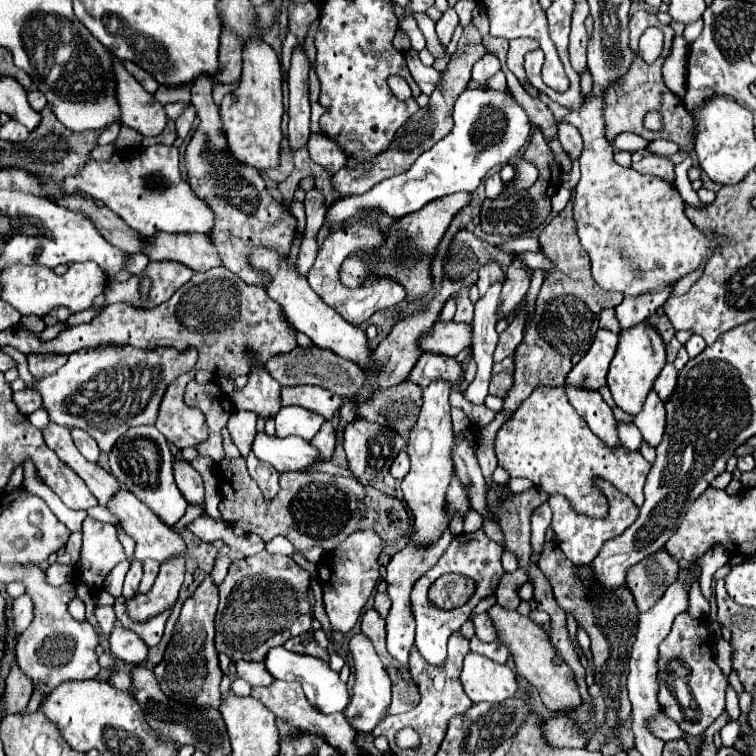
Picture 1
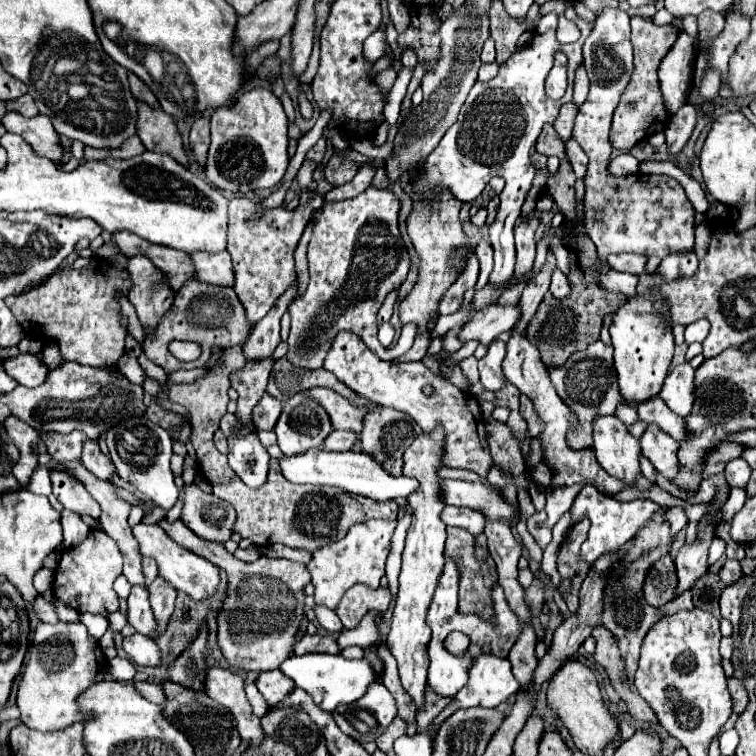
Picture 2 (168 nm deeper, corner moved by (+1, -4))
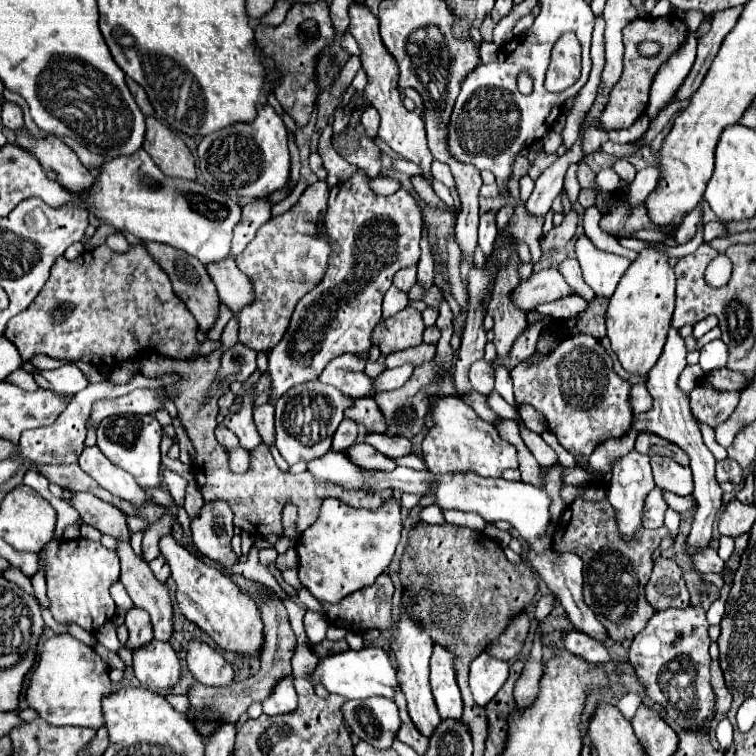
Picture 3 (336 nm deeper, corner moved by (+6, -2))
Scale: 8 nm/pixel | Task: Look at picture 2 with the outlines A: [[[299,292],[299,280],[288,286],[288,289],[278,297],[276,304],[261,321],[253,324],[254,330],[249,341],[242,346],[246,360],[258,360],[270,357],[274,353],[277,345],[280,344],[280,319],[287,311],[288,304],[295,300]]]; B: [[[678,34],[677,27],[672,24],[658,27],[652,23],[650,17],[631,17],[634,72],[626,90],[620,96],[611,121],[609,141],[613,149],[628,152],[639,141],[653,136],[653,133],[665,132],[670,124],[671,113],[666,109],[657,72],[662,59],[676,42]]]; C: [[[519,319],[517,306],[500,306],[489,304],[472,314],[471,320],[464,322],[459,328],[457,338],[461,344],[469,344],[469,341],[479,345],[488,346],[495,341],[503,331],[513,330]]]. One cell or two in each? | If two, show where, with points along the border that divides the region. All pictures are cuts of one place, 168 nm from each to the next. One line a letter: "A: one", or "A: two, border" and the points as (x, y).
A: one
B: one
C: one

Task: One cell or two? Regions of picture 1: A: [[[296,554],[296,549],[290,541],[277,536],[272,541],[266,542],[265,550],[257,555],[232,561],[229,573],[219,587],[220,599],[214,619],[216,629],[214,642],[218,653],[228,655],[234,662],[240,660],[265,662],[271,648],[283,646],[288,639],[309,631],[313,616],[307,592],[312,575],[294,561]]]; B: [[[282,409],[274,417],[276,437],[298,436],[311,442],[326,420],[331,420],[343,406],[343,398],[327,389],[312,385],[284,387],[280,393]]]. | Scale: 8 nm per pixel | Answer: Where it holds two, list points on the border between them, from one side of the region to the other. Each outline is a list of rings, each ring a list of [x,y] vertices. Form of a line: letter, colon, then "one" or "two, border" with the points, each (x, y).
A: two, border (265, 550), (284, 554), (293, 559)
B: two, border (282, 407), (292, 404), (298, 405), (309, 408), (326, 419)

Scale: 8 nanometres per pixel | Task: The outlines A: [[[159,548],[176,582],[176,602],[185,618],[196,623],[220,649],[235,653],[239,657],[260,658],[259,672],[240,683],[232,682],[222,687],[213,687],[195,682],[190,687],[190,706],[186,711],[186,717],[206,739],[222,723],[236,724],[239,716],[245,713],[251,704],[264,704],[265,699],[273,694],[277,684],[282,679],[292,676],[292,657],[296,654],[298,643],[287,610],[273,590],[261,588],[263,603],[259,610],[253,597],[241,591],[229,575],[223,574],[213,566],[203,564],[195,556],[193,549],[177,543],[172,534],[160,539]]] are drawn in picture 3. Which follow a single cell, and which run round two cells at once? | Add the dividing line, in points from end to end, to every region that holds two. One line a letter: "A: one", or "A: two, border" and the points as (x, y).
A: two, border (260, 610), (264, 638), (260, 658)

